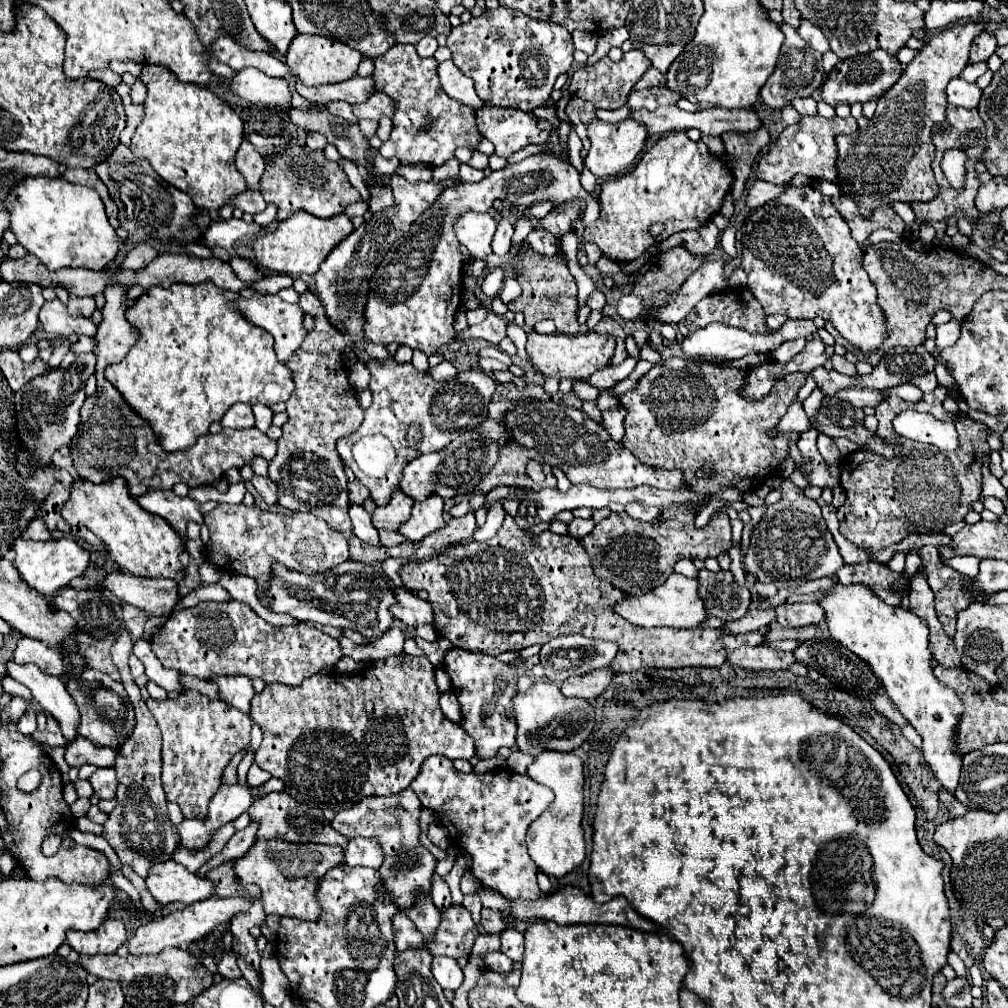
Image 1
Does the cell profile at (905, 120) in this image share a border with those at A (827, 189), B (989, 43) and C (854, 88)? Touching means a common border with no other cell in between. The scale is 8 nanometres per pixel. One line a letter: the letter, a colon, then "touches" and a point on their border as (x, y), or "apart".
A: touches (840, 188)
B: touches (971, 46)
C: touches (894, 83)

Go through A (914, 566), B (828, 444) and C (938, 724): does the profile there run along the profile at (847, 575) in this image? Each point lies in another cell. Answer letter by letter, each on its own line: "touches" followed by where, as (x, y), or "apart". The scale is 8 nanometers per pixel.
A: touches (895, 582)
B: apart
C: touches (872, 590)

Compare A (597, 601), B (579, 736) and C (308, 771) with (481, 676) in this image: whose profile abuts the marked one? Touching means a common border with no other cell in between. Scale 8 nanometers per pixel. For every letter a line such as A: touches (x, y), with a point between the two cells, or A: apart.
A: touches (463, 648)
B: touches (514, 719)
C: touches (470, 738)

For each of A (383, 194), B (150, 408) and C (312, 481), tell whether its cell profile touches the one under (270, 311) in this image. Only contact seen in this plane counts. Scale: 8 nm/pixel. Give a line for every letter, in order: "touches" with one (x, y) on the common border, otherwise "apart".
A: apart
B: touches (257, 327)
C: touches (298, 349)

